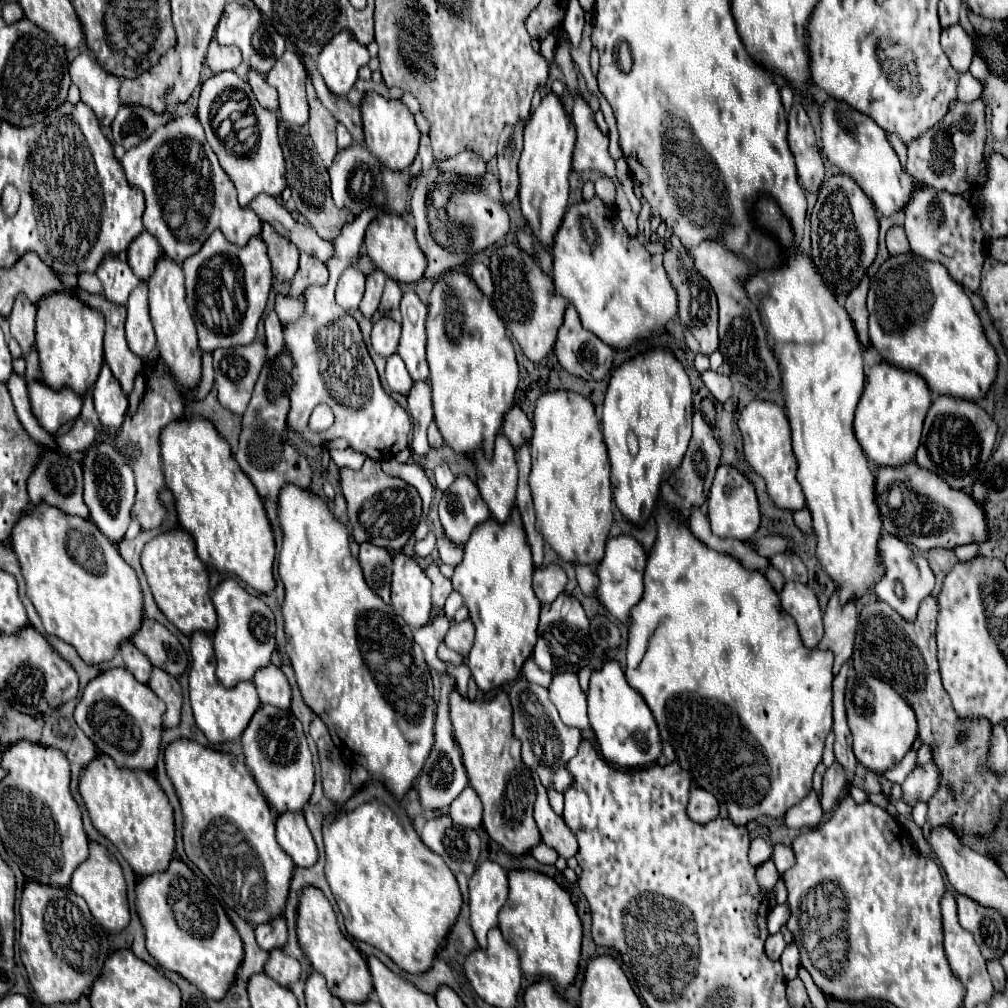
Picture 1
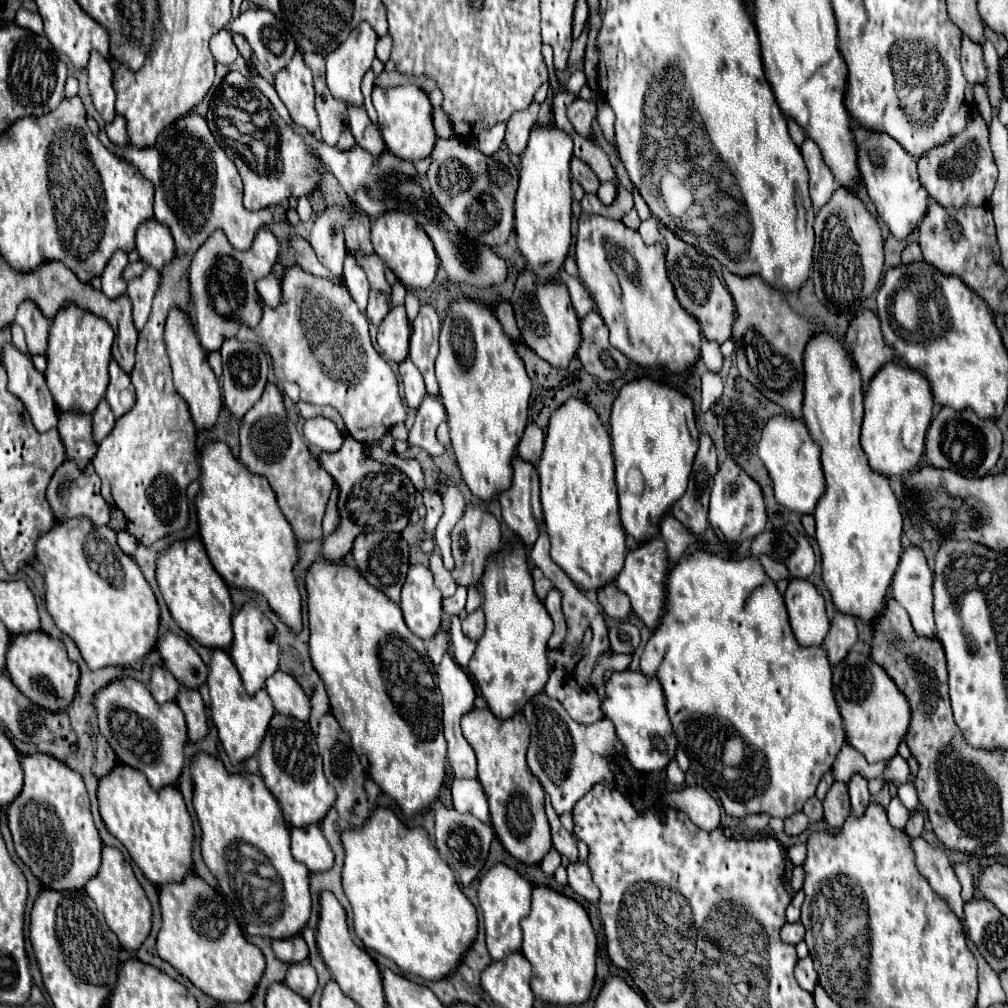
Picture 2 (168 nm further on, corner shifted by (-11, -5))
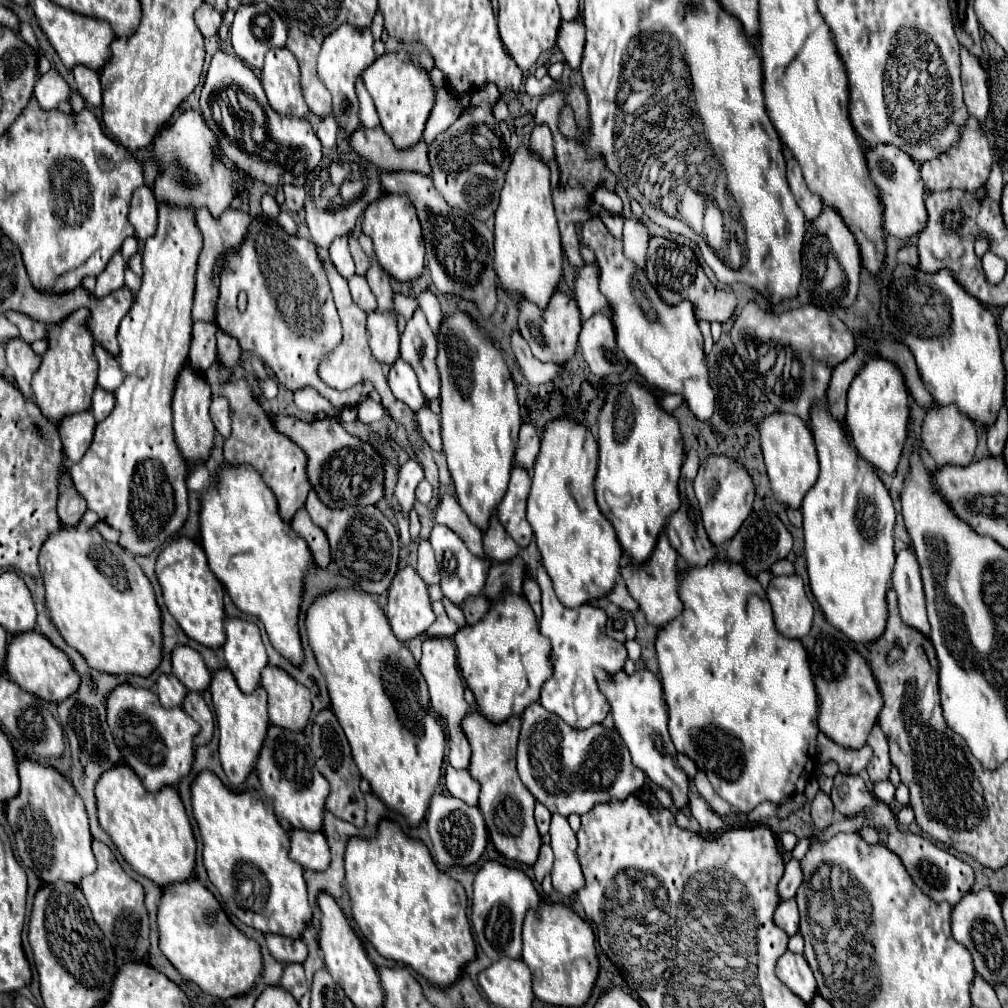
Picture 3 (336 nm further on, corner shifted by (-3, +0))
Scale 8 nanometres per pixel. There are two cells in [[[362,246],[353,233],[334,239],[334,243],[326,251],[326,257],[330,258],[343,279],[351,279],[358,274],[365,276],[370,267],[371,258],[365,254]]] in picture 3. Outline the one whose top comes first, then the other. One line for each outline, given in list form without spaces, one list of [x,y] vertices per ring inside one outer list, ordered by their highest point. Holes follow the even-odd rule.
[[[353,233],[348,234],[348,247],[354,259],[356,274],[365,276],[368,267],[370,267],[371,258],[365,254],[364,249],[362,249],[357,238],[353,236]]]
[[[348,236],[334,239],[334,243],[326,251],[326,257],[330,258],[343,279],[351,279],[356,274],[354,259],[348,247]]]

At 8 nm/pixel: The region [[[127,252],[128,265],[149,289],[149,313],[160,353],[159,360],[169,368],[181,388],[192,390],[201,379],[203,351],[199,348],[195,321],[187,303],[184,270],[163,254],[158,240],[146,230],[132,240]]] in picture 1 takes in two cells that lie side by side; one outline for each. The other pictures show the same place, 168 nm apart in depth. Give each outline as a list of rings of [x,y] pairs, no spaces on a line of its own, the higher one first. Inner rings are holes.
[[[142,230],[142,233],[132,240],[127,252],[127,262],[134,275],[146,283],[155,271],[158,258],[163,254],[158,240],[150,235],[149,231]]]
[[[162,254],[146,284],[149,289],[150,318],[160,353],[159,360],[169,368],[171,376],[181,388],[192,390],[201,379],[203,351],[199,348],[195,321],[187,303],[184,270],[181,265]]]

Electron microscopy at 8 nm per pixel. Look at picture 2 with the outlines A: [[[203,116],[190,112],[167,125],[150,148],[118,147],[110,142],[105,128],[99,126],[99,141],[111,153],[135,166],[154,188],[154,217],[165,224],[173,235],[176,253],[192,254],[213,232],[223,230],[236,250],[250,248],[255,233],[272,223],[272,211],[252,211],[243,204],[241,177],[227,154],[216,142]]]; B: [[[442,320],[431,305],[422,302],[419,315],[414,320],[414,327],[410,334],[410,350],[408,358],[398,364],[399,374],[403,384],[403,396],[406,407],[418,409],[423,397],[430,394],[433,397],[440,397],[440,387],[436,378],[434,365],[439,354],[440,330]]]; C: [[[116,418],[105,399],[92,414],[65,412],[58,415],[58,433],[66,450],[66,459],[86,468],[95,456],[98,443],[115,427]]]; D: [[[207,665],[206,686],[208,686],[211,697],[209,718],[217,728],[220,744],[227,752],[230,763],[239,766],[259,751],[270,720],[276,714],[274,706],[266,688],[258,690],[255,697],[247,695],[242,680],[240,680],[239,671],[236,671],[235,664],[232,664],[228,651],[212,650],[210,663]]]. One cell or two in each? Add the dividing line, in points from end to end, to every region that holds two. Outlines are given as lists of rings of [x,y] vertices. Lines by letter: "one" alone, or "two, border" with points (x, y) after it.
A: one
B: two, border (408, 356), (422, 376), (426, 393)
C: two, border (92, 414), (91, 431), (93, 438), (98, 442)
D: one

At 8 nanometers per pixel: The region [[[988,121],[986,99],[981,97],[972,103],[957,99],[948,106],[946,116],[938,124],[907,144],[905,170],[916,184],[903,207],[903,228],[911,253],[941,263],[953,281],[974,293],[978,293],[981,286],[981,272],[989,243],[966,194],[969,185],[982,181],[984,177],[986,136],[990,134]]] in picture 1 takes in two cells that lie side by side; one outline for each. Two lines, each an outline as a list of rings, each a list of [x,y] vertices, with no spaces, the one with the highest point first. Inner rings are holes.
[[[983,97],[972,103],[954,100],[938,124],[907,144],[908,163],[905,170],[914,184],[966,195],[968,186],[982,181],[984,177],[986,136],[990,134],[988,121],[989,111]]]
[[[916,185],[903,211],[905,213],[903,228],[911,253],[927,261],[941,263],[953,281],[963,288],[967,287],[970,291],[978,293],[989,243],[985,240],[980,221],[970,208],[967,196]]]

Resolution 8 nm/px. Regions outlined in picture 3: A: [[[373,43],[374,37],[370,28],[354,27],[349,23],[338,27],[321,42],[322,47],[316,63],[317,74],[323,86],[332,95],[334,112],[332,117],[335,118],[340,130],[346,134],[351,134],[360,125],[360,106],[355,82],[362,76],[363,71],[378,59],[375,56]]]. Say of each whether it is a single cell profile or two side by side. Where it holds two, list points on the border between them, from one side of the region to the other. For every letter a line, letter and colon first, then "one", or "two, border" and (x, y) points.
A: one

